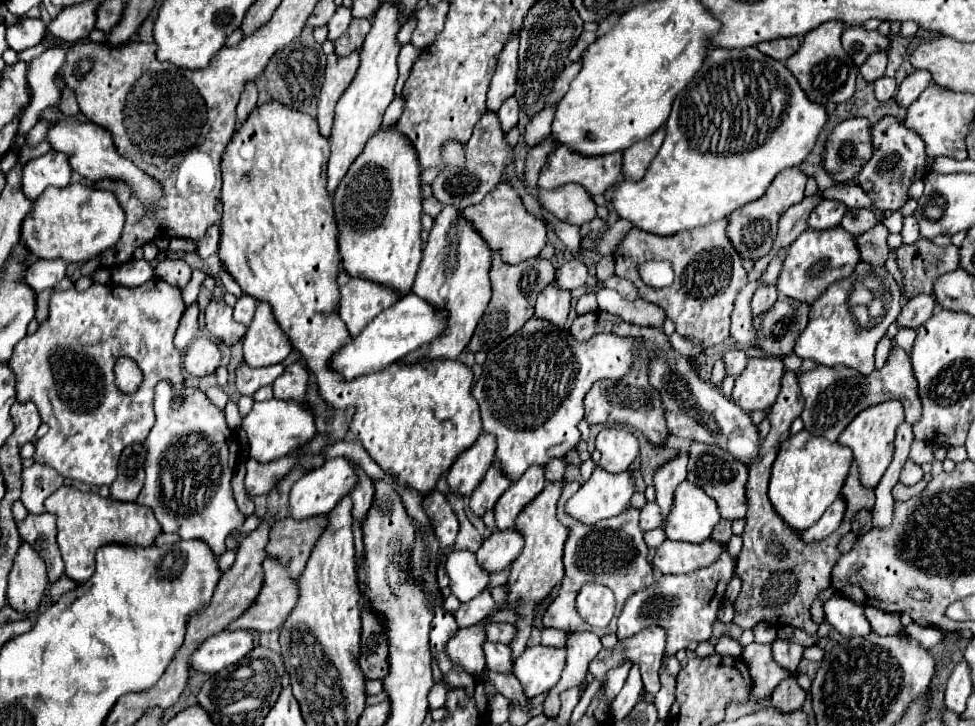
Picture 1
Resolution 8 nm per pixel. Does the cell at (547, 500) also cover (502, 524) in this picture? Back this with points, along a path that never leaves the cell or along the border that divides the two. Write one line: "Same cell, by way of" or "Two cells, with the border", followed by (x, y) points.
Two cells, with the border (514, 528), (515, 520), (521, 513), (521, 510), (537, 498), (548, 483)

